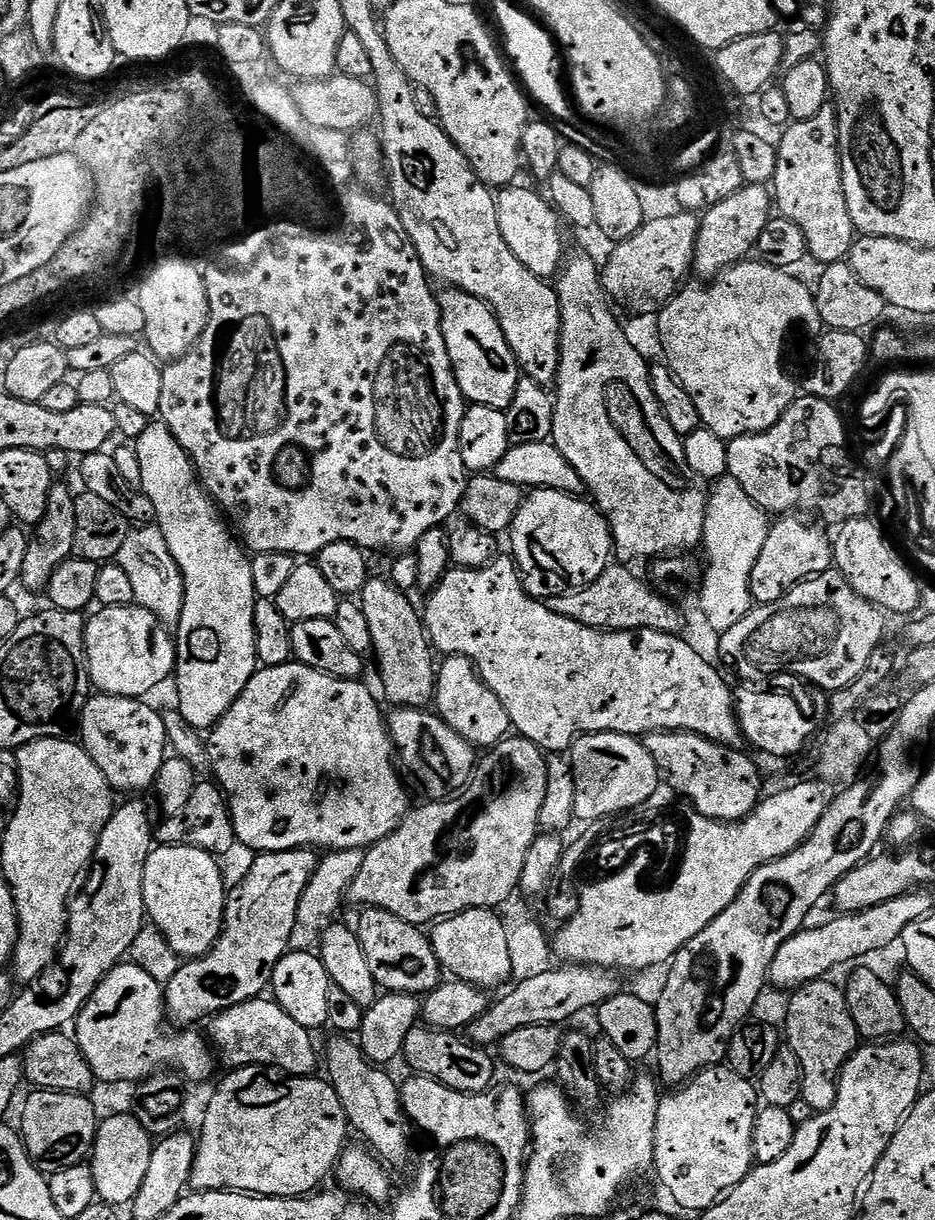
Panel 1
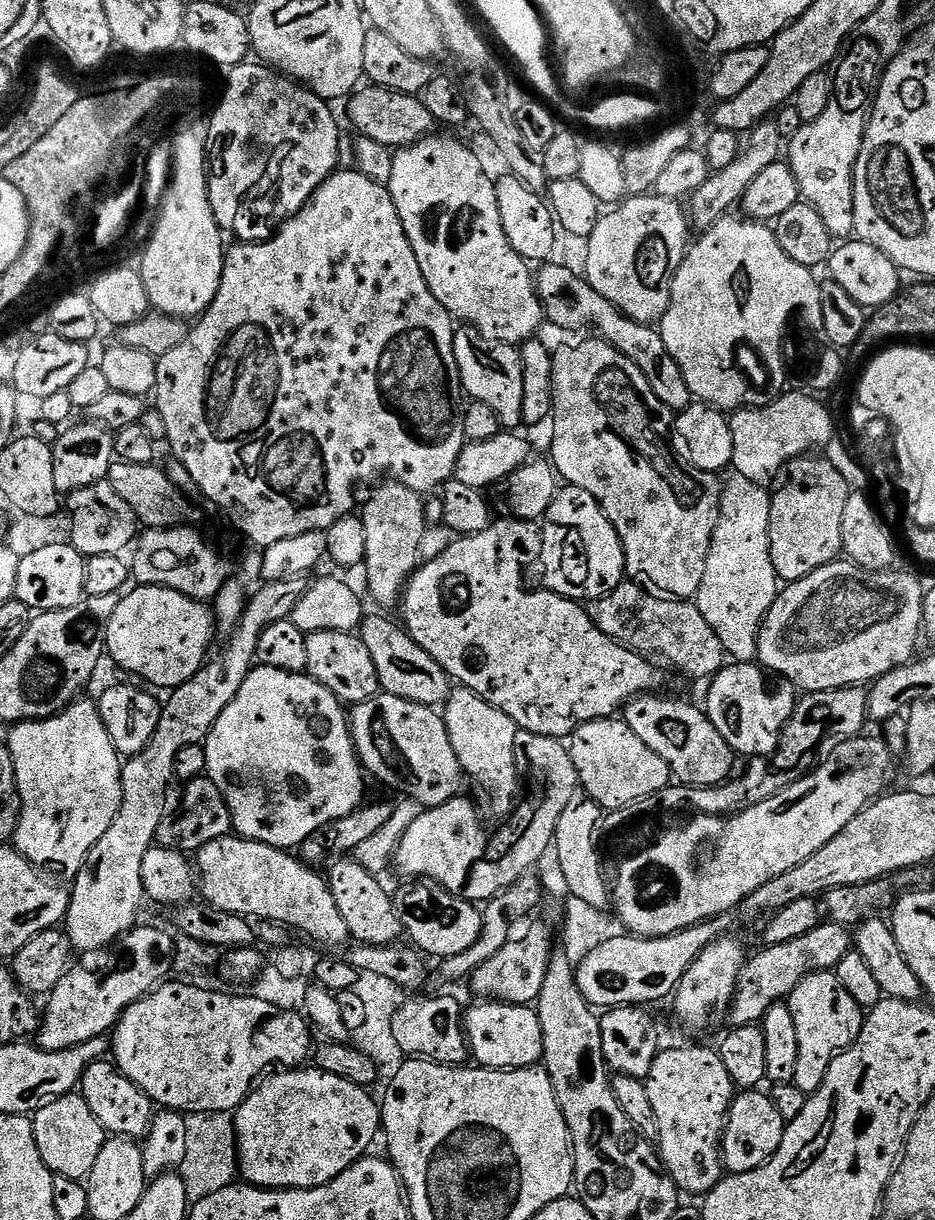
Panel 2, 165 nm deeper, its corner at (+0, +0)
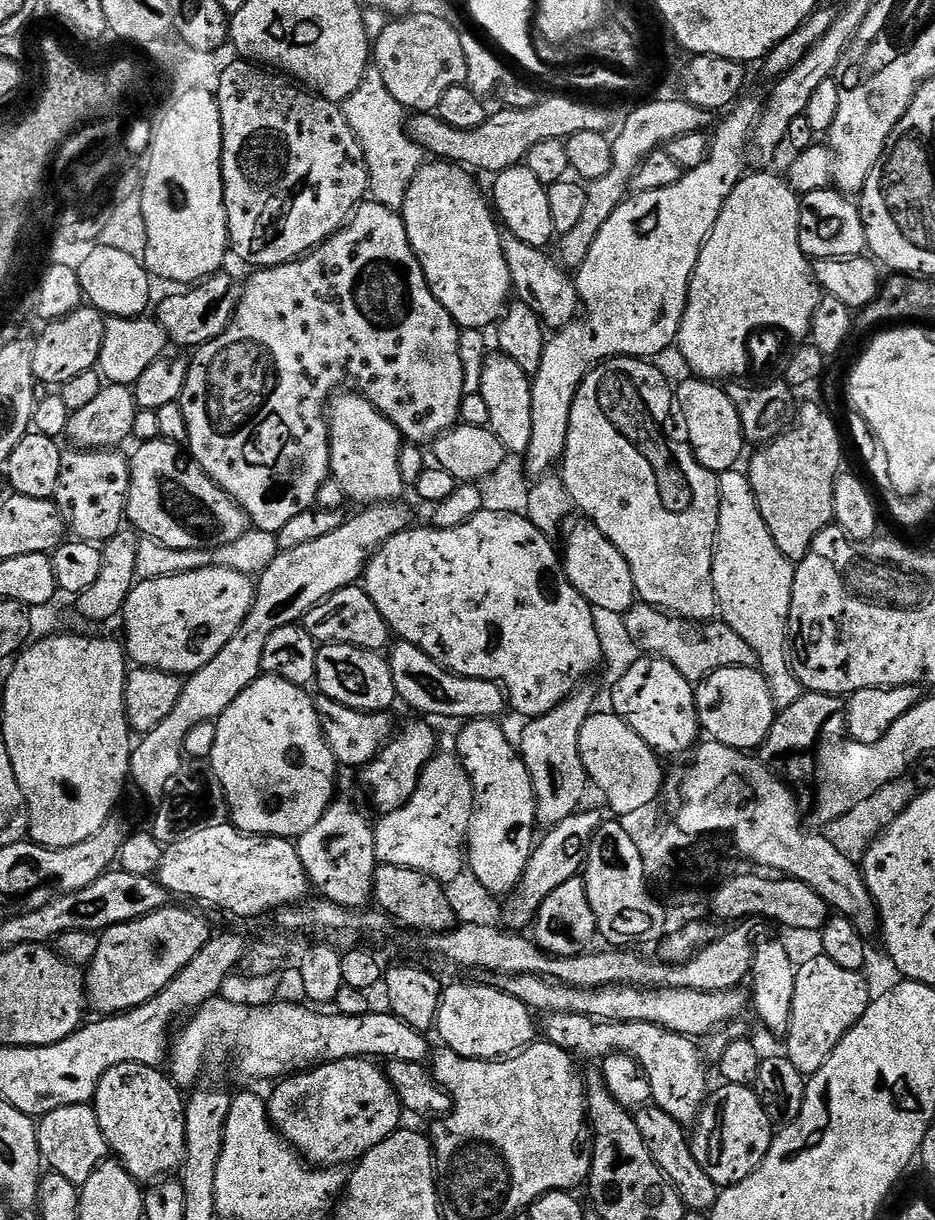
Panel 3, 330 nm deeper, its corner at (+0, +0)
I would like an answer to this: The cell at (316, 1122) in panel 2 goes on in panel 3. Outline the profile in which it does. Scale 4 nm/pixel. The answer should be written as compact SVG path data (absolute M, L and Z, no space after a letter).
M355 1056L349 1060L339 1060L333 1064L321 1064L313 1067L311 1070L304 1070L299 1074L292 1074L287 1078L281 1079L279 1083L275 1085L277 1088L273 1090L272 1097L267 1097L266 1100L268 1105L268 1118L272 1122L272 1127L300 1153L301 1157L303 1157L307 1163L313 1166L332 1166L328 1164L348 1163L348 1165L351 1165L353 1162L359 1160L361 1156L366 1155L374 1146L378 1146L378 1142L382 1142L387 1136L393 1136L401 1127L400 1115L402 1115L402 1109L400 1107L400 1099L397 1098L396 1091L392 1089L392 1084L388 1080L385 1069L381 1067L381 1065L379 1068L376 1064L379 1063L373 1062L368 1058Z

